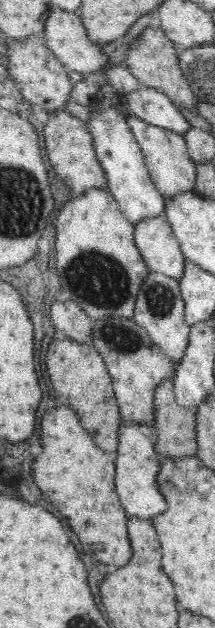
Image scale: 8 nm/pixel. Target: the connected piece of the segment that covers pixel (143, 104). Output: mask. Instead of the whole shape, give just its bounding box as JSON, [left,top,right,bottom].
[126,86,191,137]

